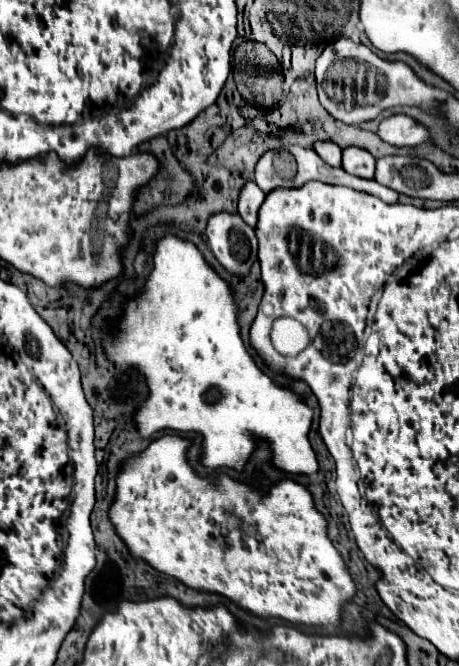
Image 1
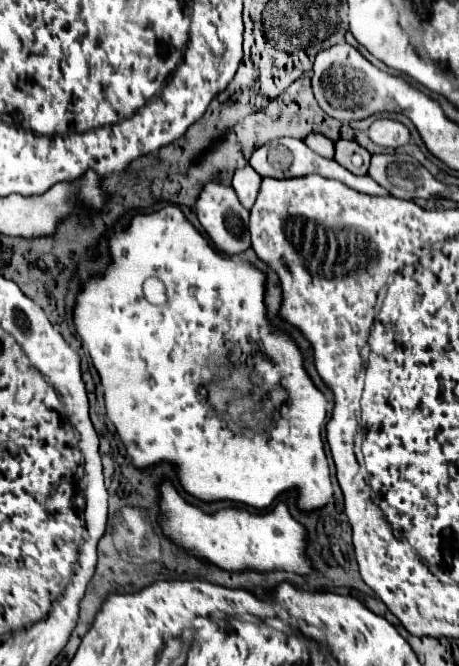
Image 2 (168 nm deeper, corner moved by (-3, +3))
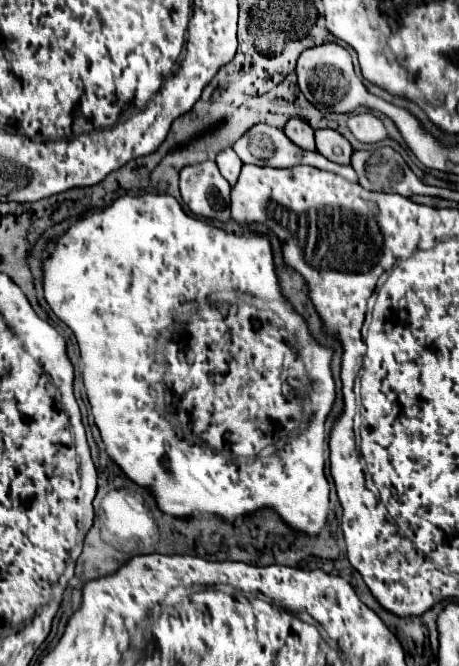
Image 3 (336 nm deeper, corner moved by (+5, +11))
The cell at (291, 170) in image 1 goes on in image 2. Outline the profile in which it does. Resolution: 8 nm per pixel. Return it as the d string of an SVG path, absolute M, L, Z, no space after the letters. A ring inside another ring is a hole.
M282 137L282 139L272 139L268 141L266 145L258 147L252 155L250 155L250 161L248 161L254 171L260 175L260 177L276 177L276 179L288 179L288 177L304 177L304 175L310 175L310 173L318 173L322 177L330 177L330 179L338 179L342 181L344 185L360 191L360 193L368 193L368 195L390 195L386 189L382 189L372 177L358 177L354 173L348 173L348 169L342 169L334 159L324 159L316 153L312 153L304 141L300 139L290 139L290 137Z

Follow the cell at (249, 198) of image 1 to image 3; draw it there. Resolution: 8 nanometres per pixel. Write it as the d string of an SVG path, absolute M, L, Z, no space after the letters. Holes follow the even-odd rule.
M234 149L222 151L222 153L216 157L216 165L218 165L222 177L224 177L230 185L236 185L238 175L240 175L240 169L242 169L242 161L236 157Z

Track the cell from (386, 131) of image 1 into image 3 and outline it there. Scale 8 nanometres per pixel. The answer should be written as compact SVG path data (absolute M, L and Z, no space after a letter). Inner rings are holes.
M360 113L360 115L350 117L348 127L350 127L352 135L364 143L378 143L388 137L382 119L376 117L374 113Z

